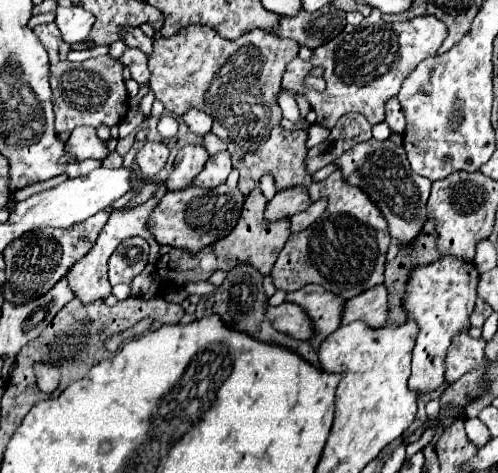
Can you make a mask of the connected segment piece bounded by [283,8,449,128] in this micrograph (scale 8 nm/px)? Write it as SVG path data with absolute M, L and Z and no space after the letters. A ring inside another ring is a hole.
M373 8L359 26L347 24L341 36L329 40L329 44L323 44L321 48L315 48L309 62L295 58L285 70L283 86L307 96L313 110L317 112L317 124L321 126L333 128L335 122L347 112L359 112L371 124L377 124L385 120L385 102L389 100L389 96L395 96L401 90L403 80L417 68L421 60L437 54L447 34L447 26L433 16L387 24L381 18L381 12ZM311 66L325 68L325 92L315 92L303 86L303 78L309 74Z

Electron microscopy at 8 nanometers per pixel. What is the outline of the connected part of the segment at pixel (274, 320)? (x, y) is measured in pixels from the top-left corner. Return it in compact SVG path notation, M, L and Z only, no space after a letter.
M283 302L279 306L273 306L267 310L267 320L271 320L271 324L277 330L287 332L293 338L307 340L309 336L315 336L313 334L313 322L299 304Z

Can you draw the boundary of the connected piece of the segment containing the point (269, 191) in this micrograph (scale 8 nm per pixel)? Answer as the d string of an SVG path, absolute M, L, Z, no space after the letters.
M265 174L265 176L261 178L261 192L265 194L267 200L271 200L271 198L275 196L275 192L277 192L277 184L275 184L275 178L273 178L271 174Z

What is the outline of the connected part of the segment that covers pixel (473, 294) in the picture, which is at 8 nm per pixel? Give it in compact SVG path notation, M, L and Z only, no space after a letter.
M451 256L439 258L433 264L415 268L407 286L403 304L409 310L409 318L417 320L419 336L413 348L413 372L409 378L409 388L417 392L431 392L439 388L445 380L445 356L453 338L469 330L469 316L473 314L477 300L477 282L479 272L473 264L457 260Z

